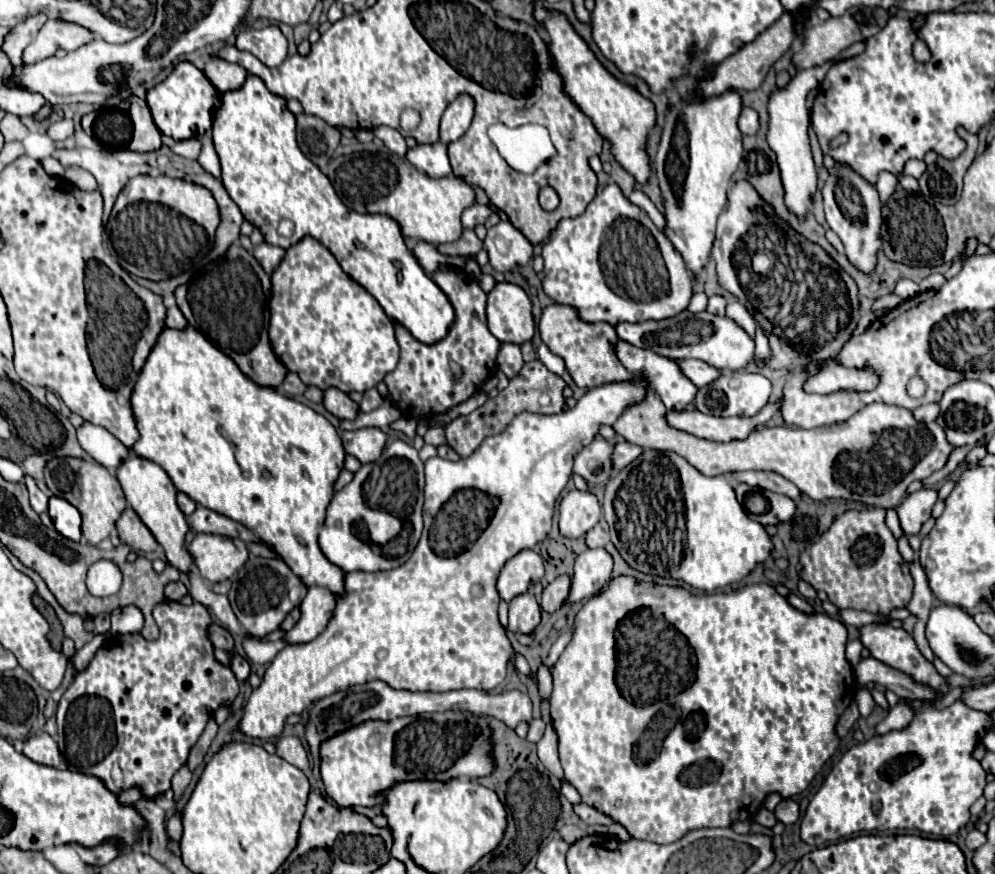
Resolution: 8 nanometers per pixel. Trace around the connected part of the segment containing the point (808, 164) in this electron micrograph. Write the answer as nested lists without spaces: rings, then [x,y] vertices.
[[[829,61],[822,66],[815,66],[809,68],[809,70],[797,72],[791,78],[789,86],[783,88],[783,90],[777,90],[769,100],[769,132],[767,132],[767,140],[769,140],[771,148],[773,148],[773,152],[777,154],[777,164],[779,164],[783,186],[785,186],[787,208],[797,216],[803,216],[809,210],[811,194],[817,190],[815,162],[811,158],[809,140],[807,140],[809,112],[805,108],[805,100],[807,100],[809,90],[819,86],[833,64],[834,62]]]

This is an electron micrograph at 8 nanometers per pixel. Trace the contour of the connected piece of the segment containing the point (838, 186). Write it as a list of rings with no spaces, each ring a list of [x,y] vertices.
[[[835,162],[837,170],[829,172],[827,182],[821,190],[823,194],[823,208],[825,208],[825,218],[827,224],[837,232],[841,242],[845,244],[845,252],[849,260],[859,266],[863,272],[871,272],[877,262],[877,250],[881,248],[881,202],[879,194],[873,184],[869,184],[863,176],[853,172],[847,164]]]

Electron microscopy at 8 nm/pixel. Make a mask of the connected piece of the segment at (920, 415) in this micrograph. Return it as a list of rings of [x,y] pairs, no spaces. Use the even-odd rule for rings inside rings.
[[[933,402],[933,404],[923,404],[923,406],[919,406],[917,410],[915,410],[915,418],[919,420],[919,422],[931,422],[931,420],[935,420],[939,416],[939,404],[937,402]]]

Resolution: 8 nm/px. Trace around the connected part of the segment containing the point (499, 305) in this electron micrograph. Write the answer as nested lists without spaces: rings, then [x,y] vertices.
[[[497,282],[487,294],[487,326],[501,342],[521,344],[535,334],[531,302],[521,286]]]

